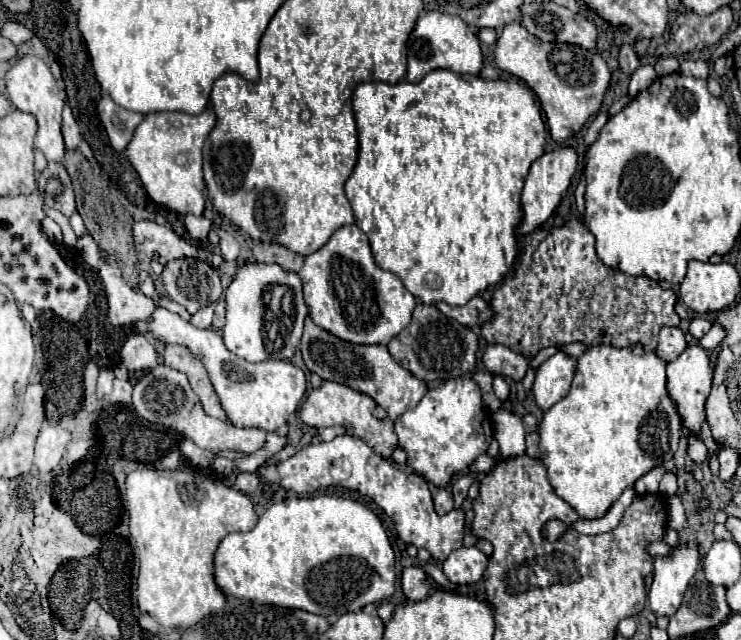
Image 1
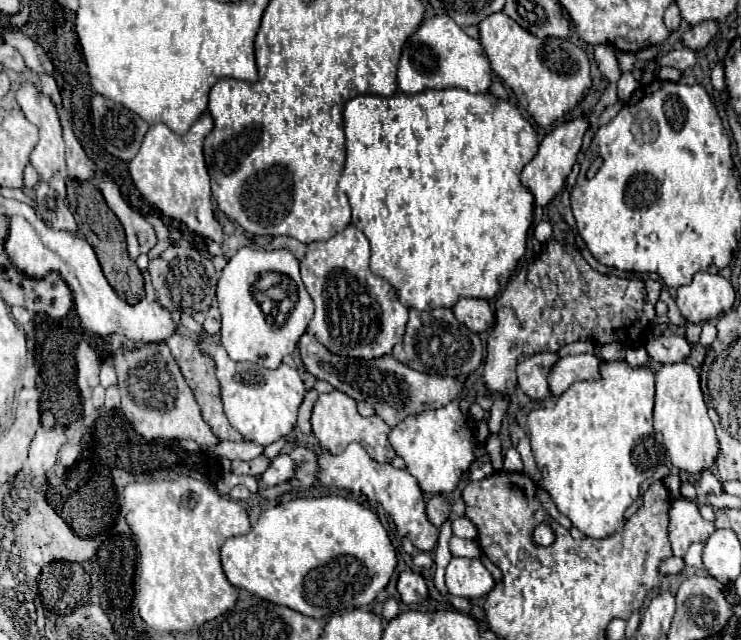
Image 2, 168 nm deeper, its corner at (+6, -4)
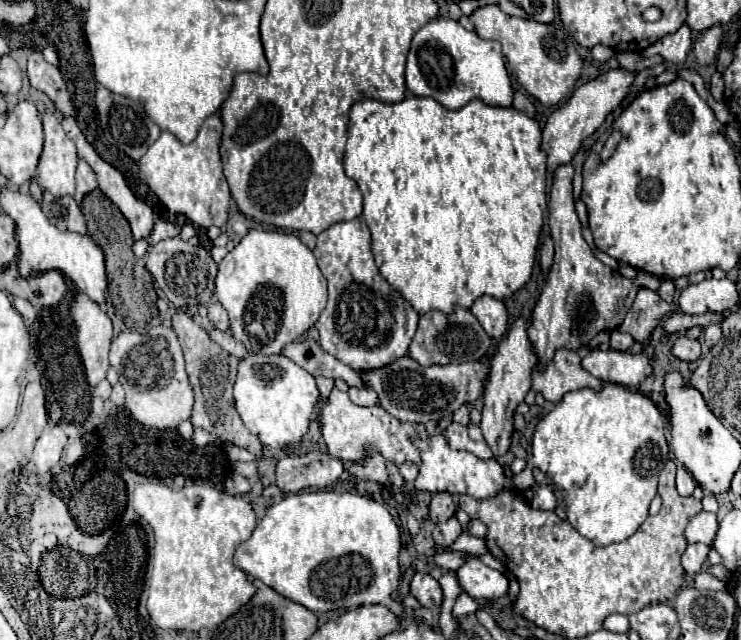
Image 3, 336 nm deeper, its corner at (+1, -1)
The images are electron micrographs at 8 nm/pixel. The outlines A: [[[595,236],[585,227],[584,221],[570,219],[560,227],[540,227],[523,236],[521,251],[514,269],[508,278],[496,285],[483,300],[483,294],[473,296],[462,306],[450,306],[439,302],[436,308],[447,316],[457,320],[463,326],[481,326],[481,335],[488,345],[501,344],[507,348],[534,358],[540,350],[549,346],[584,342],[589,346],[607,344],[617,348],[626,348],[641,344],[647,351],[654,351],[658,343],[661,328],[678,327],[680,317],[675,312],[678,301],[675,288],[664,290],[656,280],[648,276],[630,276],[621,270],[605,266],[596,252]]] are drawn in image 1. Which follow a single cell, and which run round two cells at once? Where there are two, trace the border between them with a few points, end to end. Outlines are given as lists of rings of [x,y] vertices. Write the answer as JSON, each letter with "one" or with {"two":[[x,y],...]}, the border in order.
{"A":{"two":[[488,300],[487,303],[493,312],[492,316],[481,326]]}}

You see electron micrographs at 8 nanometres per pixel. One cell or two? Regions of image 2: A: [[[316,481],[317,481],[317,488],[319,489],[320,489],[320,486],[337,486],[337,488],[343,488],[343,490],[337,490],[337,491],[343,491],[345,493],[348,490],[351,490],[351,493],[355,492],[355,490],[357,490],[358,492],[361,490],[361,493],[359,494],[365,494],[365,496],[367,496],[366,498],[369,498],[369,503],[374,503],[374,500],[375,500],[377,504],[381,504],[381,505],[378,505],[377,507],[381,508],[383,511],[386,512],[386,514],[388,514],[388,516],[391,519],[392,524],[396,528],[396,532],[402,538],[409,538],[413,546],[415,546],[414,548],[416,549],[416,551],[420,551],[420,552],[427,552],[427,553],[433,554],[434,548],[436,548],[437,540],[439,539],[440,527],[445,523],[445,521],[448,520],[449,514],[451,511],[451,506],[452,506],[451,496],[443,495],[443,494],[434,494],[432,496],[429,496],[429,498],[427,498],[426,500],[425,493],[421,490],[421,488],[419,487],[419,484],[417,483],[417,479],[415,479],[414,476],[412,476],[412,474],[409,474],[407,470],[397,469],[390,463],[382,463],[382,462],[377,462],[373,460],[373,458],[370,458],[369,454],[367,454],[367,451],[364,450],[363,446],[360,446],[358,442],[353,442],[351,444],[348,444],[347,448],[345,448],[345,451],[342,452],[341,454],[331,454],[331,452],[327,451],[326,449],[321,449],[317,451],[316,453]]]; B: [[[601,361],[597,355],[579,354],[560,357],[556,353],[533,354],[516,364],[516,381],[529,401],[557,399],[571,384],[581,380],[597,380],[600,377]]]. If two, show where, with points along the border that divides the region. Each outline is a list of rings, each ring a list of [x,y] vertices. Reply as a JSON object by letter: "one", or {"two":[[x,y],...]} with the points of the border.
{"A":{"two":[[425,499],[424,506],[427,518],[435,526],[439,527]]},"B":{"two":[[559,356],[547,371],[545,379],[551,398]]}}

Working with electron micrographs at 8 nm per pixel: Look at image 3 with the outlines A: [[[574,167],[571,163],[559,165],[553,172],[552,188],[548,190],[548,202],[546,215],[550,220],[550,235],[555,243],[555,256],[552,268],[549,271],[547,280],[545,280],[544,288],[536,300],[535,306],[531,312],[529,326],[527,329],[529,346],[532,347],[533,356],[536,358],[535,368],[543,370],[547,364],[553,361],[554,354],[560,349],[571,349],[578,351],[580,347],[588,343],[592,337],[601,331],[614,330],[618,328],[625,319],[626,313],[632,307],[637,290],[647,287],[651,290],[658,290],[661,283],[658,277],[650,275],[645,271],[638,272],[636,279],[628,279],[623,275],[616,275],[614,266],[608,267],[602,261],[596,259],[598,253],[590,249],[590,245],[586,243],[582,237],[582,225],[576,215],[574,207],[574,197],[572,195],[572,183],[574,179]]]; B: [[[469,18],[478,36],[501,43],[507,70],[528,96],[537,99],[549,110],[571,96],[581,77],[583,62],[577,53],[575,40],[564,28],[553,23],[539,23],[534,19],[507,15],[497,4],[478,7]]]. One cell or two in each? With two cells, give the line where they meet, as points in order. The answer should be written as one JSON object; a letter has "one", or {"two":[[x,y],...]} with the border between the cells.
{"A":"one","B":"one"}

